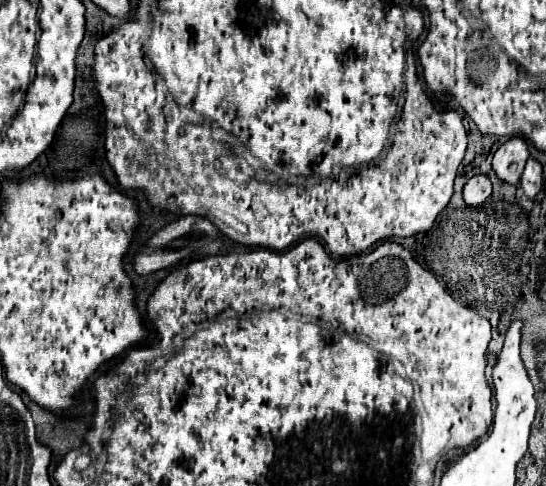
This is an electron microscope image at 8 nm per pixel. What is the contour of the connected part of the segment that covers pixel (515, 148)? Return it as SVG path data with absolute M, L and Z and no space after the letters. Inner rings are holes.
M511 137L495 151L493 169L501 181L517 185L527 157L529 157L527 141L523 137Z

